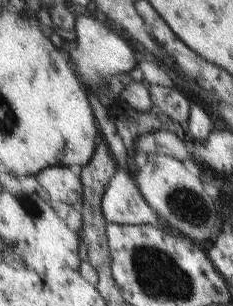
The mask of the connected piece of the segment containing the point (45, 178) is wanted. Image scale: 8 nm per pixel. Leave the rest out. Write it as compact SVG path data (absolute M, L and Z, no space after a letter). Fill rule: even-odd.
M48 166L36 176L51 196L51 200L72 206L82 205L84 201L83 181L70 167Z

